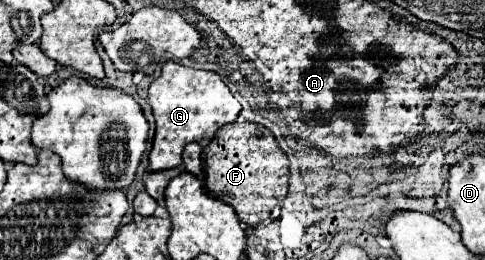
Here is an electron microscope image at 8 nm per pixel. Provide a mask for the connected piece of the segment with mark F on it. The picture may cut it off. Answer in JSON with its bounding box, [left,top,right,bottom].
[203,121,289,227]

